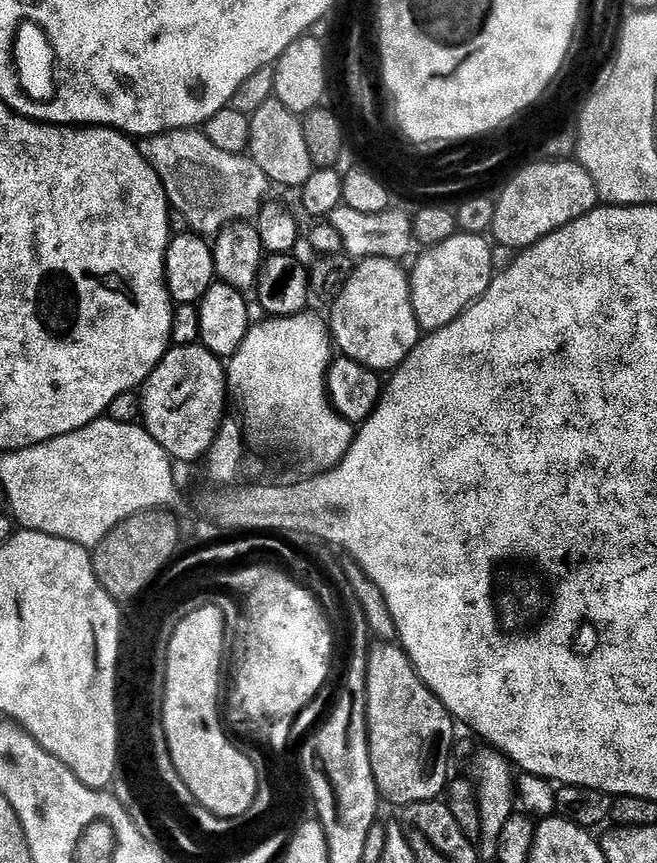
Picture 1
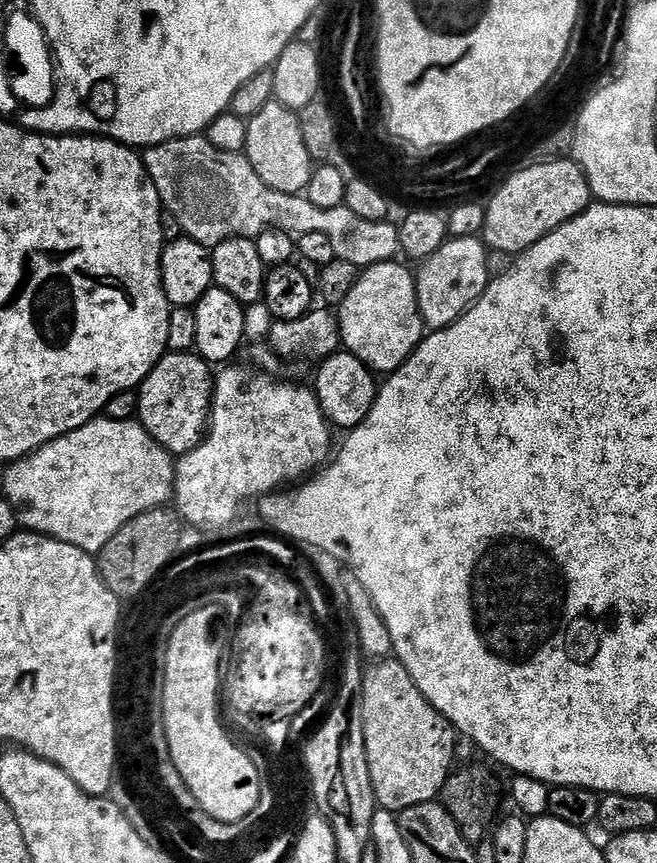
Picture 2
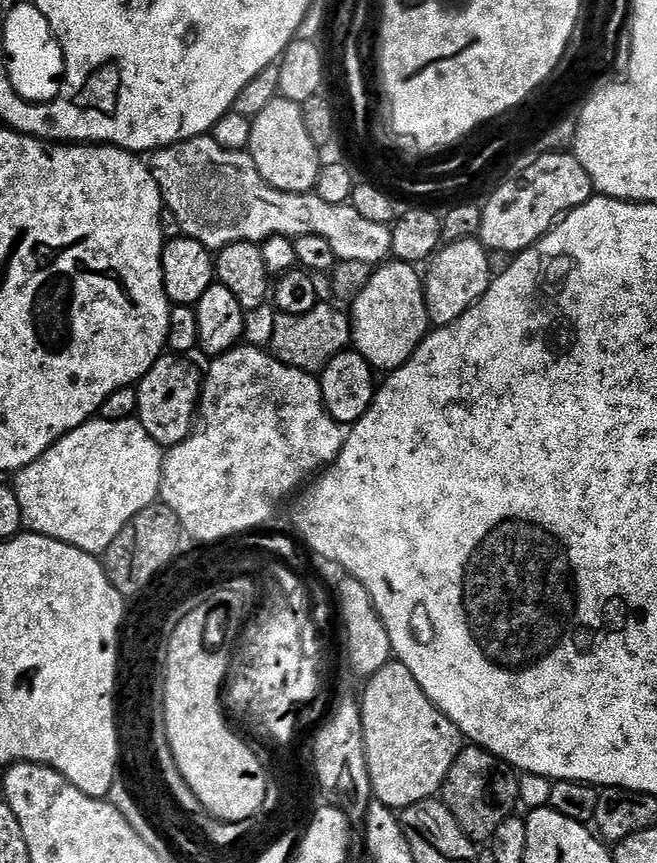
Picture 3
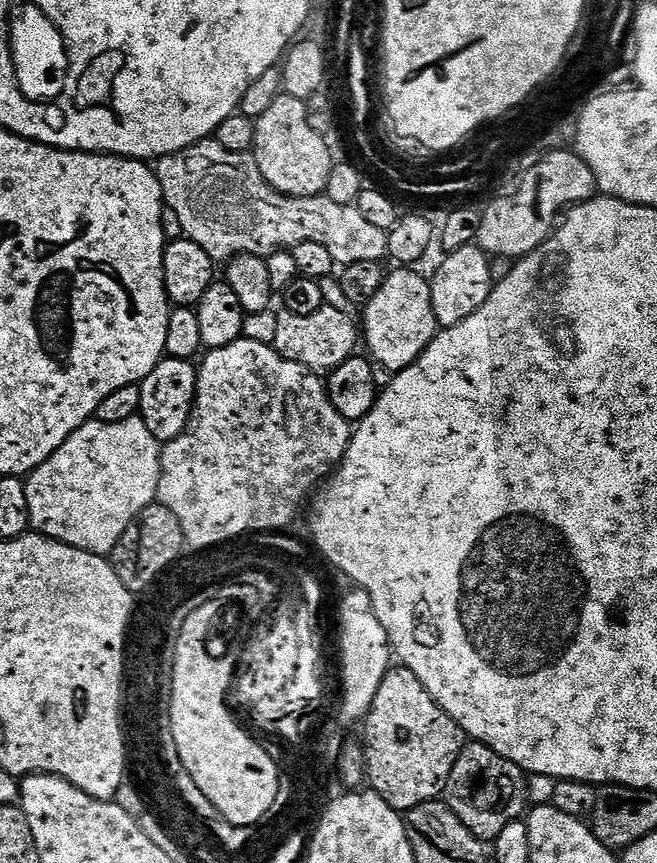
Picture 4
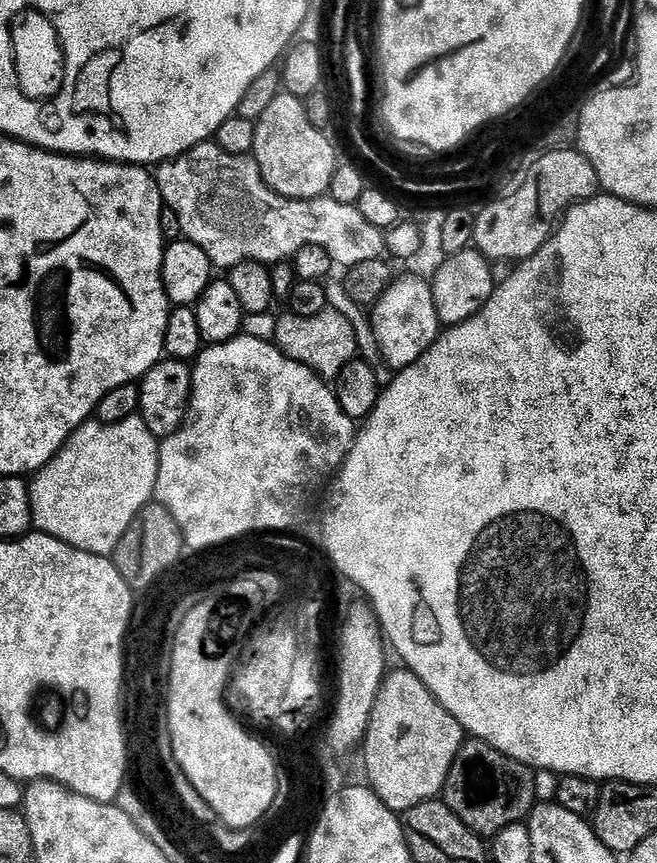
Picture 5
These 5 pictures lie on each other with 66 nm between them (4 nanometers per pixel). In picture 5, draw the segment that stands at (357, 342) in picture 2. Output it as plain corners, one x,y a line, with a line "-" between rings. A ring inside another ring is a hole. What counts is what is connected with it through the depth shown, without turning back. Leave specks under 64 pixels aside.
409,274
397,275
386,294
382,294
382,298
371,305
370,317
383,363
392,370
418,362
418,358
422,358
422,354
426,354
426,350
434,346
442,331
438,310
434,310
431,283
427,279

